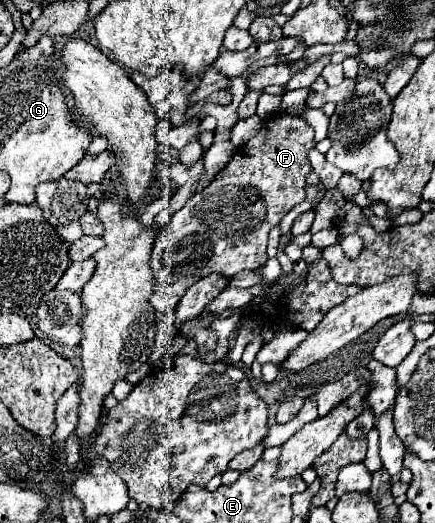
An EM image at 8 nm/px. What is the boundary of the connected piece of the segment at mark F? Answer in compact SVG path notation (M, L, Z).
M275 114L267 118L255 138L239 146L229 160L229 164L217 174L217 178L203 190L187 200L187 204L173 214L171 222L161 228L153 252L151 252L151 272L153 272L153 294L149 304L165 314L177 306L177 300L183 296L189 284L195 284L199 278L209 274L217 276L235 276L243 270L257 270L267 262L267 236L279 224L279 220L297 204L305 200L307 174L313 170L307 154L315 148L313 128L301 116Z

